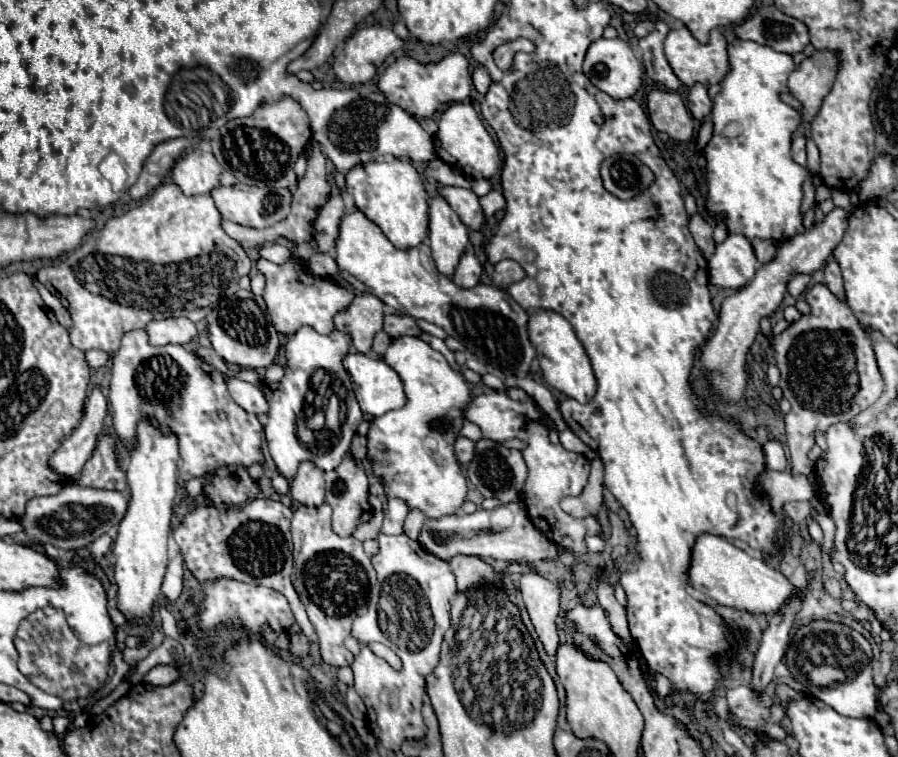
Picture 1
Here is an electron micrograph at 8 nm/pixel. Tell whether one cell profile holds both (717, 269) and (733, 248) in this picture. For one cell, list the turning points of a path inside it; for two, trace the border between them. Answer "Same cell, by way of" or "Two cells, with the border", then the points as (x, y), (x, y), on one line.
Same cell, by way of (721, 252)

